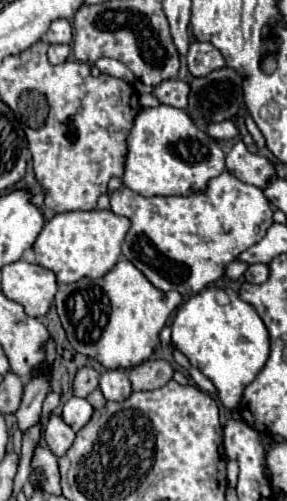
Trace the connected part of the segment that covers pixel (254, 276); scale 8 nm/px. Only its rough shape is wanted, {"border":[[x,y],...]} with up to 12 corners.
{"border":[[250,264],[244,278],[250,284],[268,280],[266,264]]}

